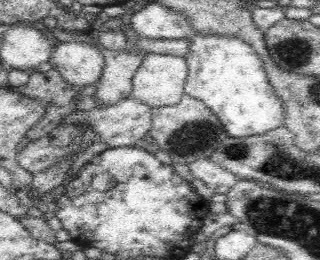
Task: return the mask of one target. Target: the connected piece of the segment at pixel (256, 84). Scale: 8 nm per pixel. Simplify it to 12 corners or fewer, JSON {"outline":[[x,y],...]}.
{"outline":[[190,36],[185,95],[227,137],[266,136],[284,108],[258,54]]}

